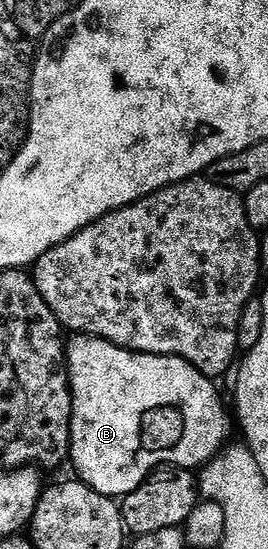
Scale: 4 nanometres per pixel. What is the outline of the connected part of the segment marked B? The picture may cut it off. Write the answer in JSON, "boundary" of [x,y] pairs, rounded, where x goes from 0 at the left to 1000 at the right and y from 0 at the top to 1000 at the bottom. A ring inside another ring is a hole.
{"boundary":[[[276,610],[243,630],[239,665],[261,689],[269,727],[254,840],[291,860],[280,862],[287,874],[340,883],[373,902],[429,909],[470,905],[552,874],[586,847],[735,856],[847,809],[858,774],[866,781],[847,732],[843,738],[828,732],[799,703],[810,699],[687,654],[500,643],[369,614]]]}

